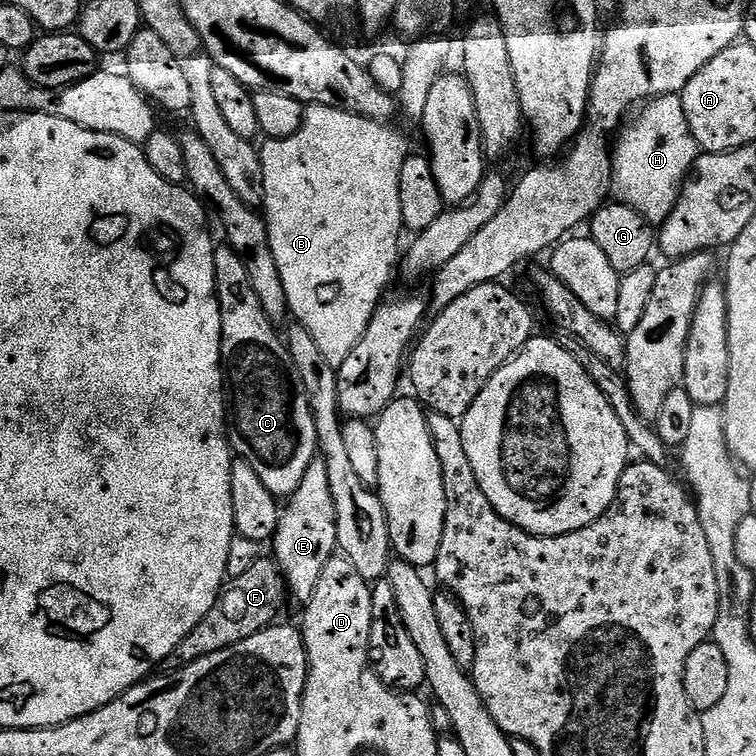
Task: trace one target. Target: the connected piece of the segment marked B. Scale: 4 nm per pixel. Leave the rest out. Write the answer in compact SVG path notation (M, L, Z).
M312 106L305 111L302 126L290 138L281 140L263 141L259 149L260 161L262 162L262 178L264 179L264 203L262 205L262 219L268 228L268 241L270 250L274 254L274 262L278 262L278 274L282 274L282 286L286 288L288 299L288 311L294 317L295 323L306 326L310 330L310 338L314 338L318 350L326 357L326 362L337 370L350 358L350 350L358 346L362 334L370 326L370 318L376 312L376 307L385 299L384 291L392 280L392 271L397 271L398 261L402 256L402 244L400 248L400 232L405 231L402 222L402 202L398 194L398 174L402 174L402 162L410 154L410 148L404 141L400 132L395 132L392 126L380 124L377 120L367 120L356 116L353 112L339 112L337 108L322 108Z

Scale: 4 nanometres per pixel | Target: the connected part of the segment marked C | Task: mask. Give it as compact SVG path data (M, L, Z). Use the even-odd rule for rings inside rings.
M227 246L217 247L214 254L214 278L216 297L222 314L220 362L224 370L226 389L228 442L239 459L254 466L254 474L262 478L262 486L266 486L266 490L270 490L277 498L290 497L294 490L298 490L302 474L306 474L306 466L310 466L310 462L318 456L314 414L308 405L308 396L300 386L288 346L284 343L281 333L272 329L275 328L273 321L266 318L262 302L258 302L258 294L254 294L254 286L250 286L246 266L235 250Z

